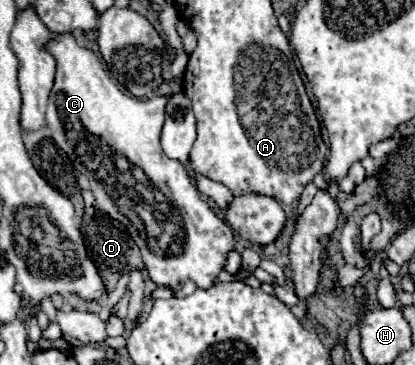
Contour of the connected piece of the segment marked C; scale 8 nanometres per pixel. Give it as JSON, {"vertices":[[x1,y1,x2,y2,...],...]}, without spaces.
{"vertices":[[52,33,50,41,44,45,48,53,56,59,56,79,50,93,50,105,46,111,46,125,52,133,52,139,58,147,66,147,68,155,74,157,78,133,88,131,104,139,114,151,122,153,132,165,140,167,148,179,166,195,168,203,172,203,184,221,184,249,176,253,176,257,156,257,148,245,144,245,142,237,136,237,136,245,140,247,142,259,146,263,146,271,150,279,158,287,176,289,184,281,192,279,200,289,210,289,222,271,224,255,234,249,234,233,220,219,212,207,200,197,196,185,186,175,182,163,168,159,160,147,160,133,164,125,164,105,168,105,168,97,154,97,146,101,138,101,122,90,116,79,110,77,108,69,100,63,100,59,86,47,76,43,74,33]]}

